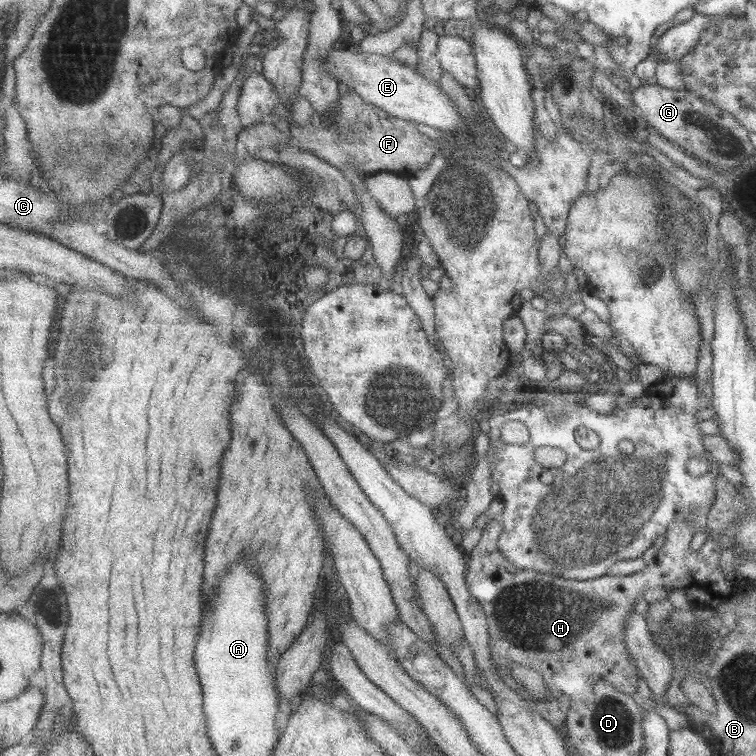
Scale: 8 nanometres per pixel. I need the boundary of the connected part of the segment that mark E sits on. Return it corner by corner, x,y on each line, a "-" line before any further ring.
331,50
326,56
329,73
344,88
352,88
365,102
370,102
393,117
418,124
426,124
439,131
453,132
456,126
465,124
453,103
443,91
415,69
401,65
392,56
360,51

